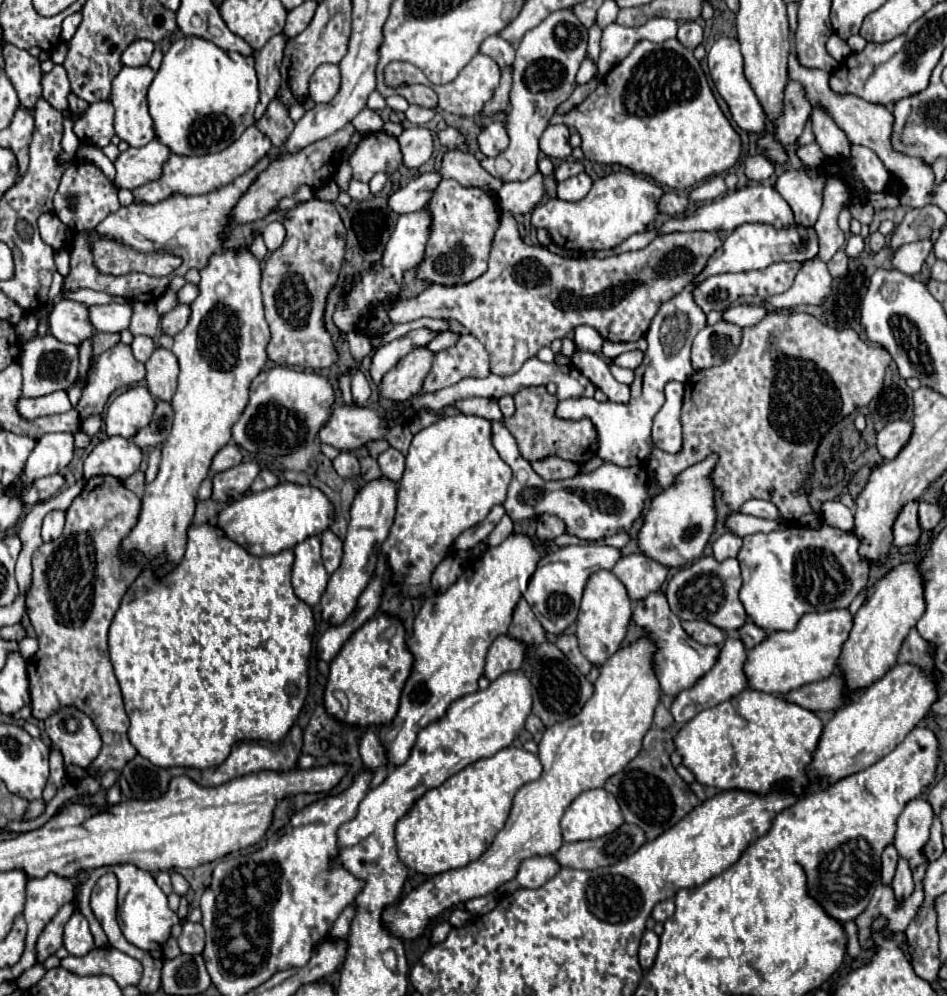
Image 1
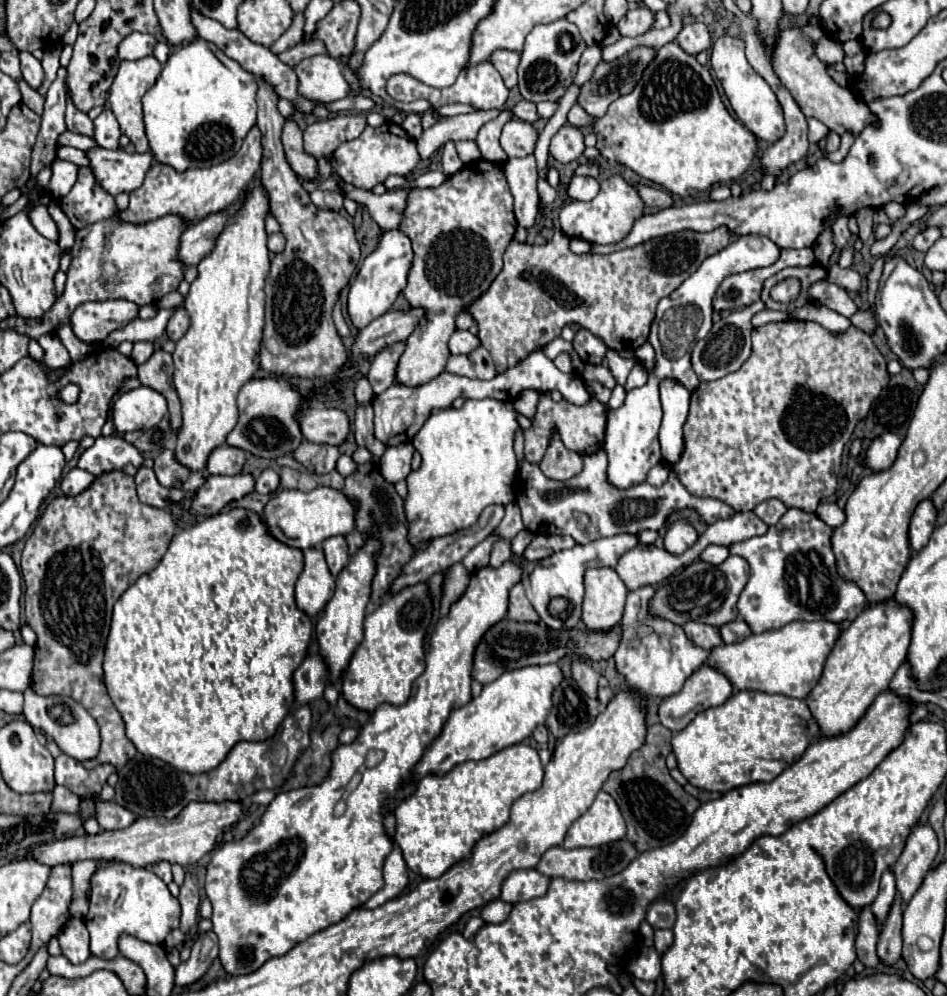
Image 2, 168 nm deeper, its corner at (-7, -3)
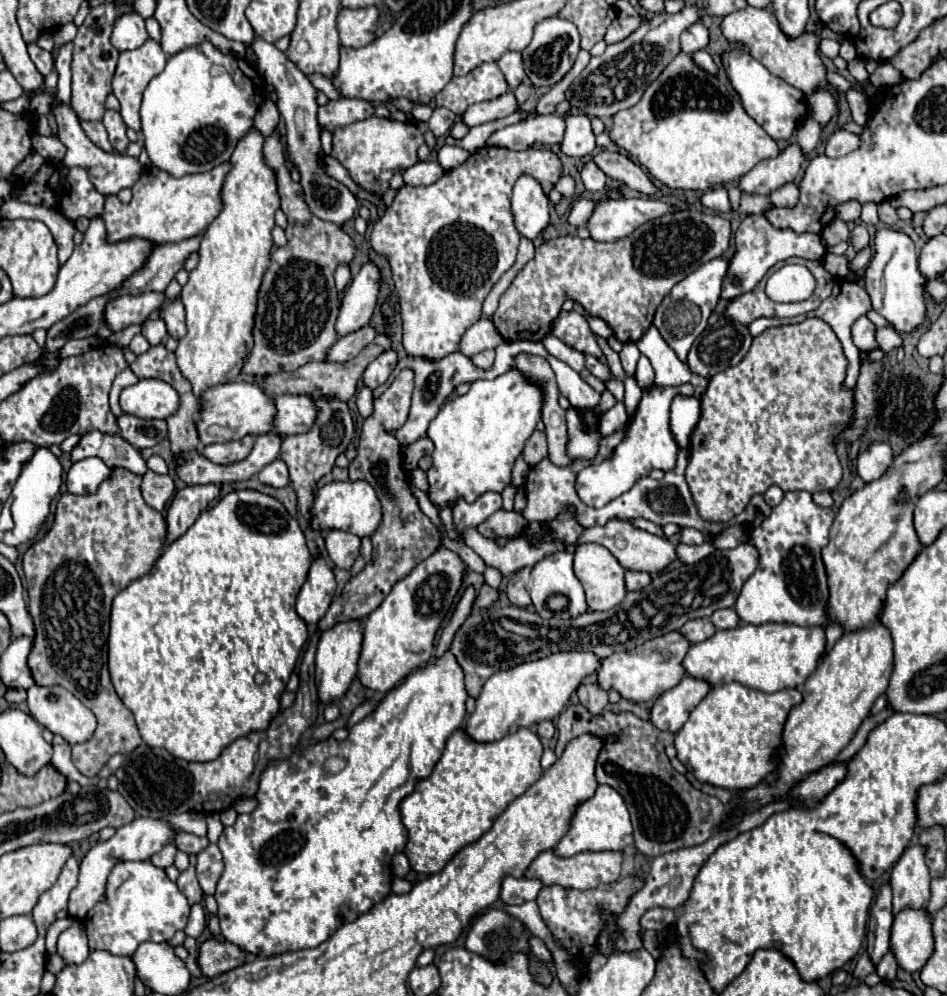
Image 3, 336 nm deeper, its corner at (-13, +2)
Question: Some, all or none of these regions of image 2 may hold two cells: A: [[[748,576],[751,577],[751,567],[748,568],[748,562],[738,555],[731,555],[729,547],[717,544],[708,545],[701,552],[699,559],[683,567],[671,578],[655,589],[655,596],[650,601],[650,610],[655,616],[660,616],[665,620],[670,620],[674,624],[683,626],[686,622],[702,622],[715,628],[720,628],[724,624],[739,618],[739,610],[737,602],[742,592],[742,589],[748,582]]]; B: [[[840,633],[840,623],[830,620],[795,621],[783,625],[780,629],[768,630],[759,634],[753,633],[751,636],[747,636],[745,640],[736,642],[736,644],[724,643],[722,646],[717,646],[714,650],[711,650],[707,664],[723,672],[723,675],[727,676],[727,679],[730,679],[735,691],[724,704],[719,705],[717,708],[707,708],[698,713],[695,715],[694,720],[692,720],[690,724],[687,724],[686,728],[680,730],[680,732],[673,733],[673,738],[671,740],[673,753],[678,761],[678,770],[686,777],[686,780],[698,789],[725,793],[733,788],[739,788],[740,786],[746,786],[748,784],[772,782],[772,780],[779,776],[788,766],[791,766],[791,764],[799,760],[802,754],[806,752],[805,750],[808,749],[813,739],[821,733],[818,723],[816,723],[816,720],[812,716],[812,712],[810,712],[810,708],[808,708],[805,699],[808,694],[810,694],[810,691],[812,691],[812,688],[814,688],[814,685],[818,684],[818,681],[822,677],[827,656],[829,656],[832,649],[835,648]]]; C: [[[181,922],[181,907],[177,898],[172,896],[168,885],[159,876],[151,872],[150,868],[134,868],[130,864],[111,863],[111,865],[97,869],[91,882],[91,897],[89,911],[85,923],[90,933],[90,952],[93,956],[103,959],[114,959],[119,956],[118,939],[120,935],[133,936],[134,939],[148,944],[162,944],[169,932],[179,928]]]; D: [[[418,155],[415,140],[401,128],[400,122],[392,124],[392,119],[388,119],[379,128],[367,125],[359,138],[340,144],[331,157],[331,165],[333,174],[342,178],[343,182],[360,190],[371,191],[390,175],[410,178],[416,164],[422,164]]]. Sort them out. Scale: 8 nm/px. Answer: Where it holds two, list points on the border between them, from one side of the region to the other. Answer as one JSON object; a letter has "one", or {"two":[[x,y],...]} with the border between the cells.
{"A":{"two":[[731,555],[728,555],[719,564],[712,564],[698,559]]},"B":{"two":[[735,691],[741,689],[766,691],[804,700]]},"C":"one","D":"one"}

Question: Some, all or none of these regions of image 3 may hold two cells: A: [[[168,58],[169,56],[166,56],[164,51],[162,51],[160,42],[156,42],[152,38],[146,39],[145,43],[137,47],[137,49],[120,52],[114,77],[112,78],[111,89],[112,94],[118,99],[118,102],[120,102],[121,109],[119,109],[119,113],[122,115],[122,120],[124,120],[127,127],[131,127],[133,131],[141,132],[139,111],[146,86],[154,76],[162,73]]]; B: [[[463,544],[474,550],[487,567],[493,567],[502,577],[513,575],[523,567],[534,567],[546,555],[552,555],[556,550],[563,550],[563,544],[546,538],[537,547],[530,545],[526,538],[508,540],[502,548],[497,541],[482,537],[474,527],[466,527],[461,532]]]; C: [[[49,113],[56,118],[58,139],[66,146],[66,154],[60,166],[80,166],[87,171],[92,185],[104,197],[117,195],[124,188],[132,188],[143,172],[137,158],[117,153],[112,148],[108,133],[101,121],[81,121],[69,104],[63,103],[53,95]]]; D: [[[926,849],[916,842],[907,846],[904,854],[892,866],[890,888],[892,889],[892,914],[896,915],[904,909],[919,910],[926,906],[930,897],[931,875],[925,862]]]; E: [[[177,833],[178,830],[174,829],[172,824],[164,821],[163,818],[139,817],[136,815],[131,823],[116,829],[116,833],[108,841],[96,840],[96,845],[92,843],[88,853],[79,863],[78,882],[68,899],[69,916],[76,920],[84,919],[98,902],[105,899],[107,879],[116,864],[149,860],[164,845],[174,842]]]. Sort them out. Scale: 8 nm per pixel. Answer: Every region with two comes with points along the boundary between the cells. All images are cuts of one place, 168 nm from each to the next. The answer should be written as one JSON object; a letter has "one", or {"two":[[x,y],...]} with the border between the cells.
{"A":"one","B":"one","C":{"two":[[81,121],[81,128],[96,145],[108,152],[115,152]]},"D":"one","E":"one"}

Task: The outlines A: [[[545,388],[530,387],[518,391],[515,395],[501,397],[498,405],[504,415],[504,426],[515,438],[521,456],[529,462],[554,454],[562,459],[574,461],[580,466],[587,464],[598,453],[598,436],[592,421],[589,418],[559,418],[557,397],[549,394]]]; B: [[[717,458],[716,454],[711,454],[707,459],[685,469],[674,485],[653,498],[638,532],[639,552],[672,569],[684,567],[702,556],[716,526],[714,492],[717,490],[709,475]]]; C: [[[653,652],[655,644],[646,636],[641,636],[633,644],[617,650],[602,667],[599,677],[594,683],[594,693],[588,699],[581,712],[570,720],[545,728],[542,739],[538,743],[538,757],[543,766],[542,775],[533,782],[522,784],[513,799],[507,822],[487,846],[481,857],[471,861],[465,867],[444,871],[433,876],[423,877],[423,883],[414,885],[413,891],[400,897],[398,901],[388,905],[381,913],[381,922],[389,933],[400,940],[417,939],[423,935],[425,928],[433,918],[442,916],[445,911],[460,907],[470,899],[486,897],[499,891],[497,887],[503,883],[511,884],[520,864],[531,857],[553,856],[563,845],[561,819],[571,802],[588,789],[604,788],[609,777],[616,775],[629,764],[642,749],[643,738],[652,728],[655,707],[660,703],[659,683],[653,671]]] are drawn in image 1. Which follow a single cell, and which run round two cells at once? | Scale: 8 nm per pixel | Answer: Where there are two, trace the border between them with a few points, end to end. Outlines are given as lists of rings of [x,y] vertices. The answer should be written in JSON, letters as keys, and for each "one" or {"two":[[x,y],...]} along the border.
{"A":{"two":[[512,395],[515,407],[514,413],[504,418]]},"B":"one","C":"one"}

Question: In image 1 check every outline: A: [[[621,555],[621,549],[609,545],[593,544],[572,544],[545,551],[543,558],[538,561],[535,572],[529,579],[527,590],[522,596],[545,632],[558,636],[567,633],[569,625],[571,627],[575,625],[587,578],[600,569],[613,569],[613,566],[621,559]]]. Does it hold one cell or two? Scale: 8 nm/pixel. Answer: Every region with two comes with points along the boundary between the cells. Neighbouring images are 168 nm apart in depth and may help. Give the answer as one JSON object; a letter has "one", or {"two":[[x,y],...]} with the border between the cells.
{"A":"one"}

